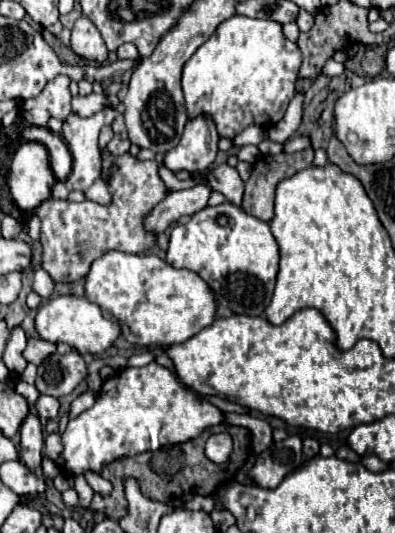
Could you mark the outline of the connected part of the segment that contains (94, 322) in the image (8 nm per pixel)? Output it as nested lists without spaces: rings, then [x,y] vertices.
[[[75,295],[57,297],[57,299],[49,299],[47,303],[43,303],[35,317],[35,331],[41,339],[51,341],[51,343],[67,343],[69,347],[77,349],[81,355],[103,353],[105,349],[113,345],[113,341],[121,333],[117,321],[103,317],[101,309],[95,303],[89,303],[85,297],[75,297]]]

